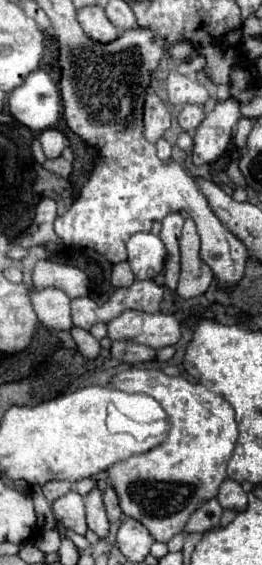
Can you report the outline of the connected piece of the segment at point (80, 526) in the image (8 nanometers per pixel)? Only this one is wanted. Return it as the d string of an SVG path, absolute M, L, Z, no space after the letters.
M69 492L69 494L61 496L57 502L53 502L53 512L65 528L85 536L85 532L87 532L85 500L77 492Z

